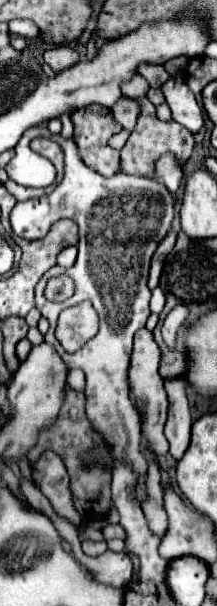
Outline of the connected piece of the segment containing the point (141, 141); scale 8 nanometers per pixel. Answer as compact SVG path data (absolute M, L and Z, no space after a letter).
M139 97L137 103L139 103L141 111L139 111L139 119L137 119L135 129L133 129L131 137L127 139L127 145L121 151L121 169L123 169L123 173L129 173L129 175L157 179L155 163L163 153L173 151L179 165L185 165L185 161L191 157L191 151L193 151L193 133L175 121L169 121L169 123L159 121L155 117L155 105L147 97Z

